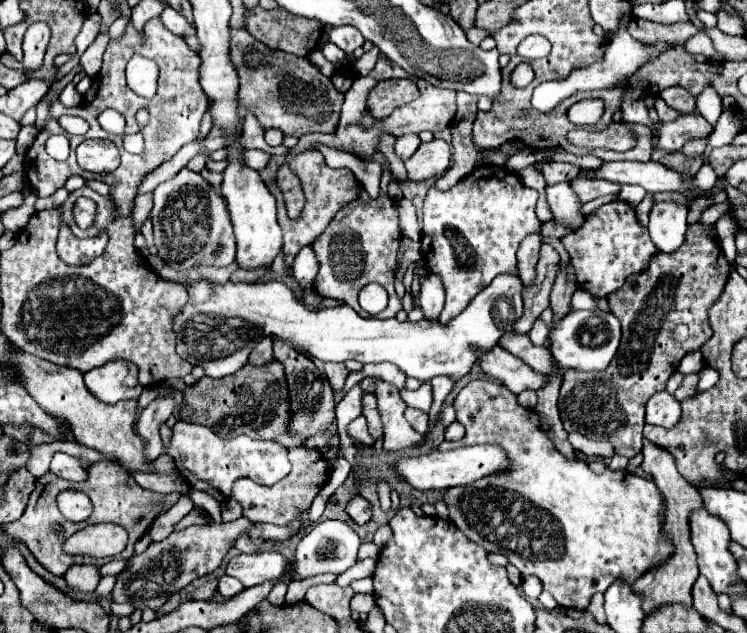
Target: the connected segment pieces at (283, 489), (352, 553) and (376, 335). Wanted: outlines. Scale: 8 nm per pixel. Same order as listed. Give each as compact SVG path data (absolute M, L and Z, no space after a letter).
M294 445L294 447L288 447L288 455L290 455L292 471L280 483L276 483L272 487L258 485L258 483L254 483L250 479L238 479L238 483L234 483L230 497L240 503L242 515L248 517L252 523L290 525L304 511L310 509L312 501L320 495L320 491L328 483L330 463L326 463L326 459L324 459L322 453L318 453L314 449L308 449L306 445Z
M322 521L316 525L304 539L298 543L294 575L300 579L308 579L320 573L344 573L356 563L356 553L360 547L360 537L342 521Z
M498 275L498 277L496 277L486 289L482 289L482 291L468 303L468 307L466 307L460 315L456 315L448 325L442 325L440 321L426 321L426 319L416 321L416 323L412 323L412 321L400 323L398 319L386 319L386 321L380 321L380 319L364 319L364 317L360 317L360 315L358 315L352 307L348 307L348 305L340 305L340 307L332 307L332 309L318 309L318 311L316 311L316 309L308 309L304 303L300 303L300 301L296 299L296 295L292 293L292 289L288 289L288 287L286 287L284 283L280 283L280 281L268 281L268 283L234 283L234 281L226 281L224 285L216 285L216 283L210 283L208 279L198 279L198 281L194 281L194 283L182 283L182 285L184 285L186 291L188 291L188 301L186 301L186 305L180 309L180 313L172 319L172 327L174 327L174 333L176 333L176 339L178 339L178 355L180 355L182 359L190 361L192 365L200 365L200 367L204 369L204 375L206 375L206 377L214 377L214 379L216 379L216 377L226 377L226 375L230 375L230 373L242 369L242 367L248 363L250 351L252 351L252 349L258 345L258 341L262 341L264 337L278 337L278 339L284 339L284 341L292 343L296 349L308 351L310 357L316 357L316 359L320 359L320 361L344 363L344 361L350 361L350 359L352 359L352 361L360 361L362 365L388 361L388 363L398 365L408 377L418 377L418 379L426 381L426 379L436 377L436 375L448 375L448 377L456 383L458 379L462 379L464 375L470 373L470 369L472 369L472 365L478 361L480 353L490 351L494 345L498 345L498 339L500 339L504 333L512 331L514 323L522 317L522 297L520 297L522 281L520 281L518 277L514 277L514 275Z

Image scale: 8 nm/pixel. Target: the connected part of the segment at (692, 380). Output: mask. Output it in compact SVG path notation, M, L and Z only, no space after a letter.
M698 373L686 375L684 381L682 381L682 385L680 385L680 387L676 389L676 393L674 393L674 397L676 397L678 401L684 401L684 399L694 397L694 395L698 395Z

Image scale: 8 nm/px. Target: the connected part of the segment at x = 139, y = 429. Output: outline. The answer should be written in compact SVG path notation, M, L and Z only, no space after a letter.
M174 389L170 397L166 397L166 399L154 399L142 411L142 415L140 415L138 423L136 423L136 433L146 443L146 451L144 451L146 463L154 463L154 459L158 459L164 453L164 445L162 445L158 427L160 427L160 423L164 423L172 415L174 407L180 401L182 401L182 393L178 389Z

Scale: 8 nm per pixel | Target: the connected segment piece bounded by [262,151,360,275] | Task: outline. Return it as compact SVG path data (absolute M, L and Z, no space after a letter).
M304 151L304 153L290 153L286 157L270 157L270 163L266 167L266 171L262 175L274 175L274 169L280 167L282 163L290 165L292 173L298 175L300 183L302 183L302 189L304 189L304 195L306 195L306 207L302 211L302 215L298 219L290 219L286 215L286 207L282 203L282 197L280 193L274 193L276 201L278 201L278 223L284 231L284 247L282 247L282 253L284 253L284 263L286 263L286 271L288 275L292 275L292 261L294 257L298 255L298 251L306 245L312 245L318 235L322 235L322 231L328 227L328 223L334 219L334 215L350 201L358 199L360 195L360 183L356 181L354 173L350 169L330 169L324 161L324 157L318 153L318 151Z

